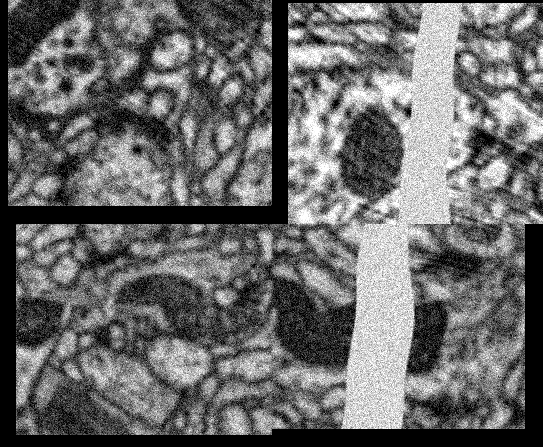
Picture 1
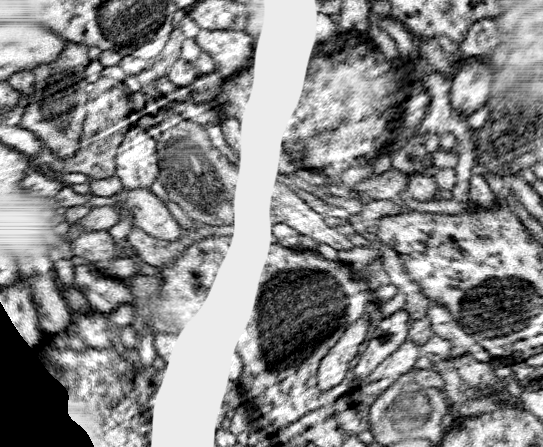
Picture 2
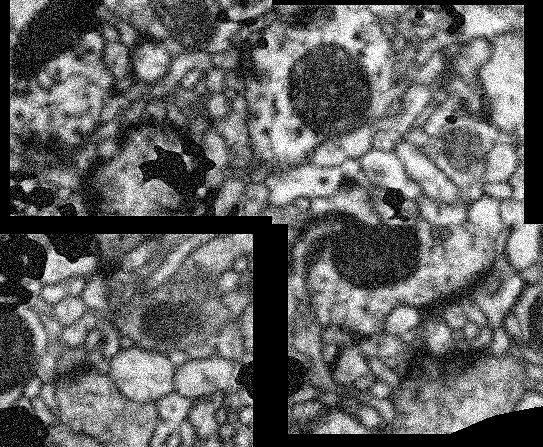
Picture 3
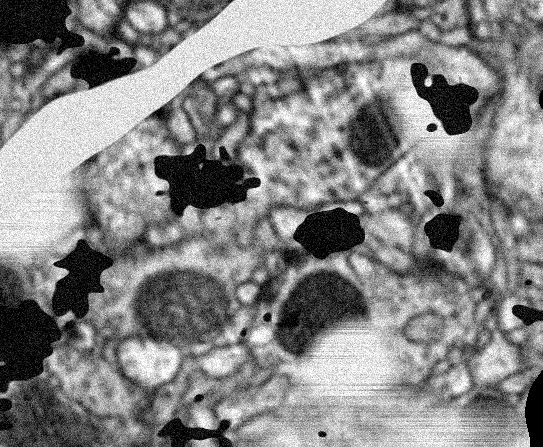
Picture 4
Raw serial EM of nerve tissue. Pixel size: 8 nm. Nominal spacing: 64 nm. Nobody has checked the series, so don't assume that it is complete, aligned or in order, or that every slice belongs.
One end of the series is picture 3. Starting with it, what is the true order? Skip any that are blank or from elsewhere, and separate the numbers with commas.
3, 2, 1, 4

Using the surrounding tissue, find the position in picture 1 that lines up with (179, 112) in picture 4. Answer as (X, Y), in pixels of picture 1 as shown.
(174, 133)

